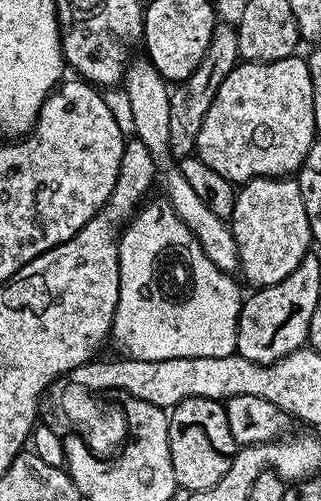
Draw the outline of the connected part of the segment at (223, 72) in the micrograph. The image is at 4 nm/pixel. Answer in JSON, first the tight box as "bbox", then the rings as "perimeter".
{"bbox":[170,24,240,158],"perimeter":[[[217,24],[212,32],[210,47],[198,63],[194,75],[179,82],[170,92],[170,147],[173,158],[191,157],[196,152],[198,131],[202,131],[202,119],[206,119],[206,111],[210,103],[214,103],[214,95],[218,95],[218,87],[222,87],[222,79],[230,75],[230,71],[240,61],[238,51],[238,35],[231,24]]]}

